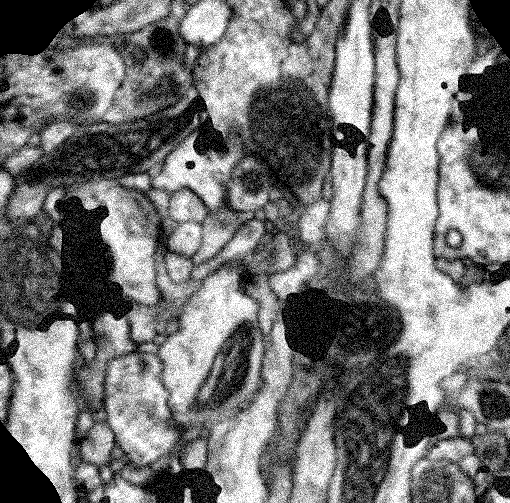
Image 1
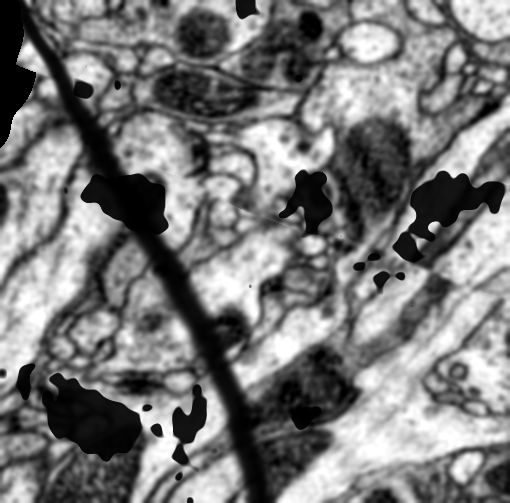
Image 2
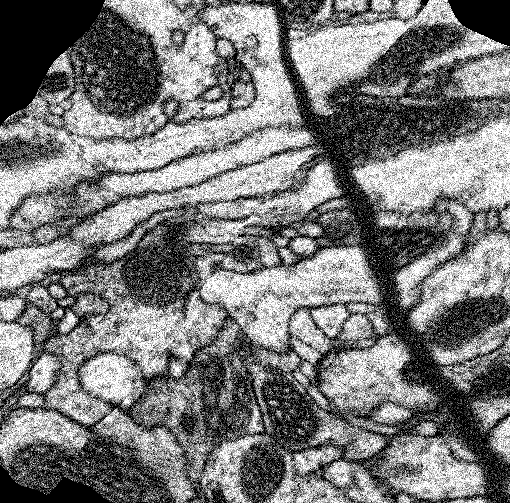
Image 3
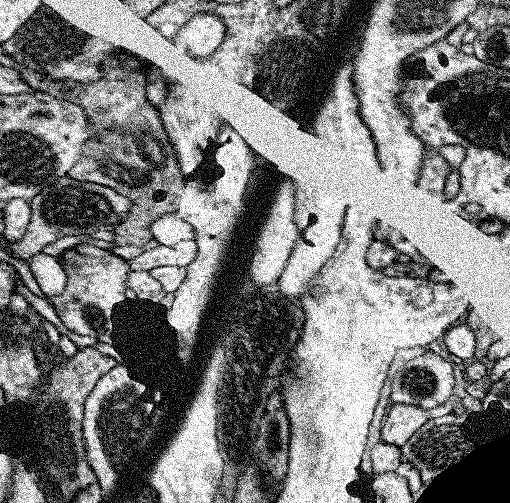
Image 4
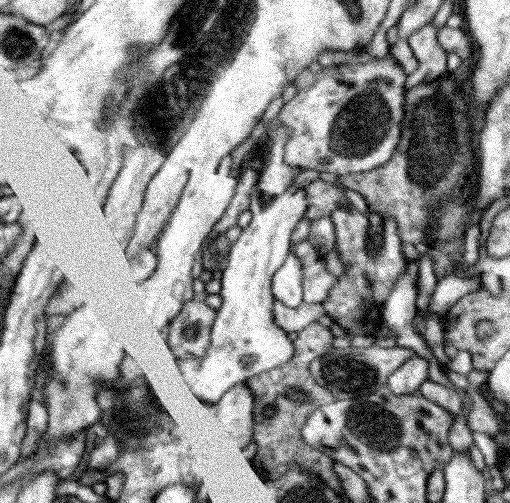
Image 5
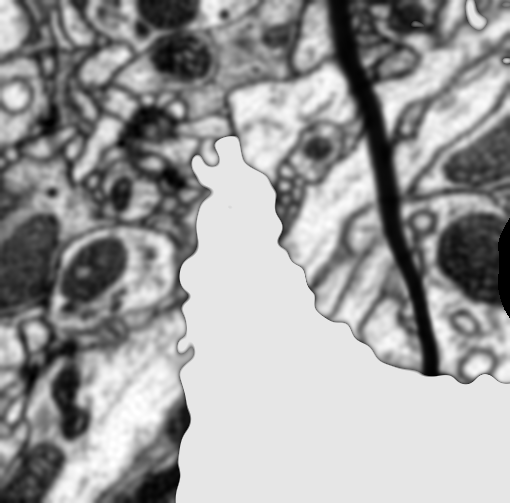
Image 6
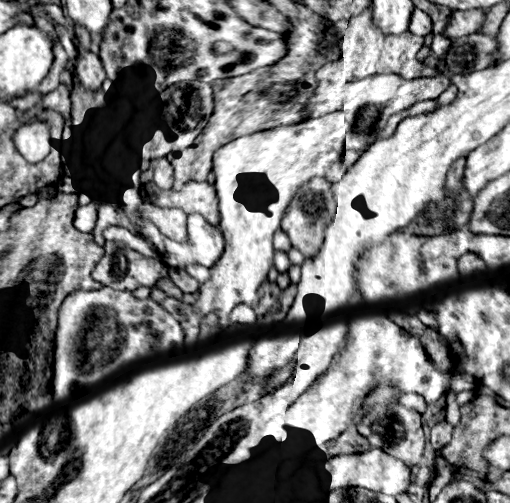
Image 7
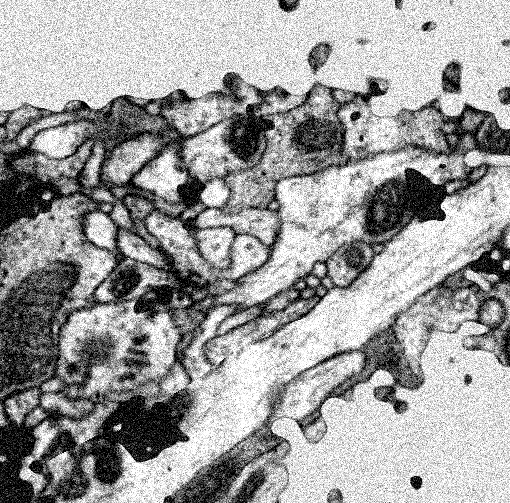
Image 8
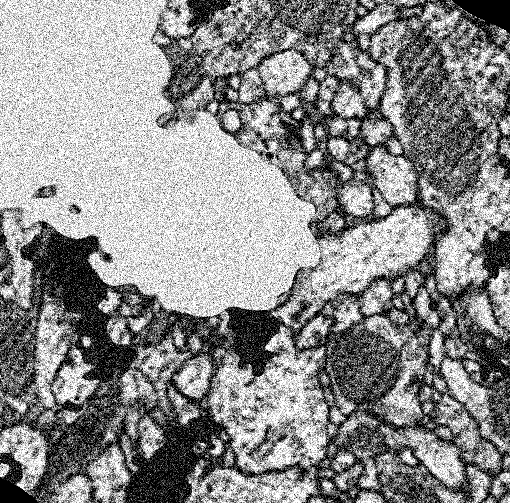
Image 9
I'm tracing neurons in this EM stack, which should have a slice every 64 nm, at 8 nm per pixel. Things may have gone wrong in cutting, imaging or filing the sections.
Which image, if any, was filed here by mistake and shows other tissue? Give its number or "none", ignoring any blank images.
9

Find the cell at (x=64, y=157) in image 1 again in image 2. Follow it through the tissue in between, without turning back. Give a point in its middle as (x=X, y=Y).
(x=191, y=93)

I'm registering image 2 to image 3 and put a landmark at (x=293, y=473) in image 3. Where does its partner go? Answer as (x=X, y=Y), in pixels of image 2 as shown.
(x=162, y=48)

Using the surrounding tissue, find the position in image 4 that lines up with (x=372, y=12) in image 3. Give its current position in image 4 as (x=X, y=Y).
(x=376, y=442)

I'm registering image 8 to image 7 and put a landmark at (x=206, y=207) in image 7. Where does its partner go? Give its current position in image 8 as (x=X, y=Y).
(x=258, y=230)

